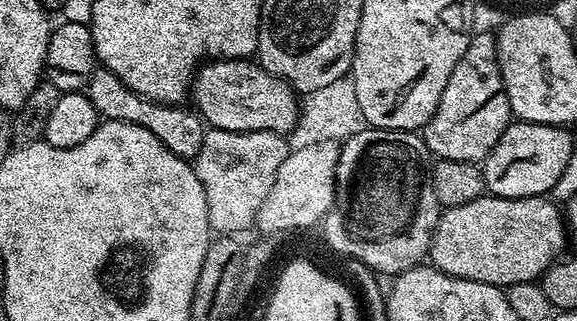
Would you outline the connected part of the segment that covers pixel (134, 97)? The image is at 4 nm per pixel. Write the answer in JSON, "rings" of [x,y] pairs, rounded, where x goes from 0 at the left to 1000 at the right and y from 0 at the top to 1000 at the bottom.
{"rings":[[[177,206],[166,209],[154,243],[147,293],[154,318],[161,318],[161,330],[172,346],[179,374],[231,380],[237,393],[251,393],[251,405],[272,417],[272,430],[279,430],[279,442],[286,442],[286,455],[293,455],[293,467],[300,467],[300,480],[307,480],[315,498],[336,502],[340,480],[348,467],[355,386],[329,333],[324,340],[324,330],[265,318],[224,280],[224,268],[217,268],[217,255],[203,243],[203,231],[196,231],[187,212]]]}

